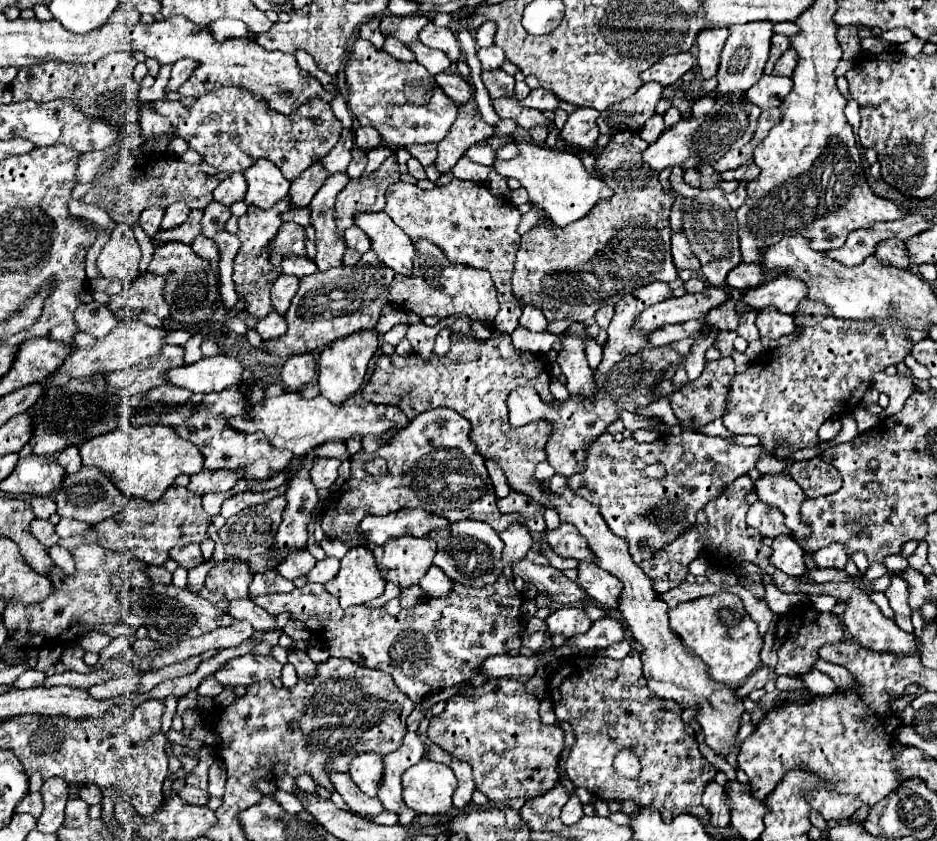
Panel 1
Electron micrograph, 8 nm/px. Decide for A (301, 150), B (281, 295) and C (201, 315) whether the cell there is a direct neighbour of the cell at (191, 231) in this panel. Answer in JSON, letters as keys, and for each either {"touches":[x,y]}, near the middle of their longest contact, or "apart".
{"A":"apart","B":"apart","C":{"touches":[174,240]}}

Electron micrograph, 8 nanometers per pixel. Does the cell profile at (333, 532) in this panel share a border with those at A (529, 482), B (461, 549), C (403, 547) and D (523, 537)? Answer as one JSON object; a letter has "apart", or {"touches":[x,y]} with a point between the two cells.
{"A":{"touches":[463,417]},"B":{"touches":[477,520]},"C":"apart","D":{"touches":[511,524]}}

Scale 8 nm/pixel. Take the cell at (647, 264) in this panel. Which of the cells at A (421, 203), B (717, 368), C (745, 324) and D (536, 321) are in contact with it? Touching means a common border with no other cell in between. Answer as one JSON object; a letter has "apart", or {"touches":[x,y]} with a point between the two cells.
{"A":{"touches":[512,273]},"B":"apart","C":"apart","D":{"touches":[538,308]}}

